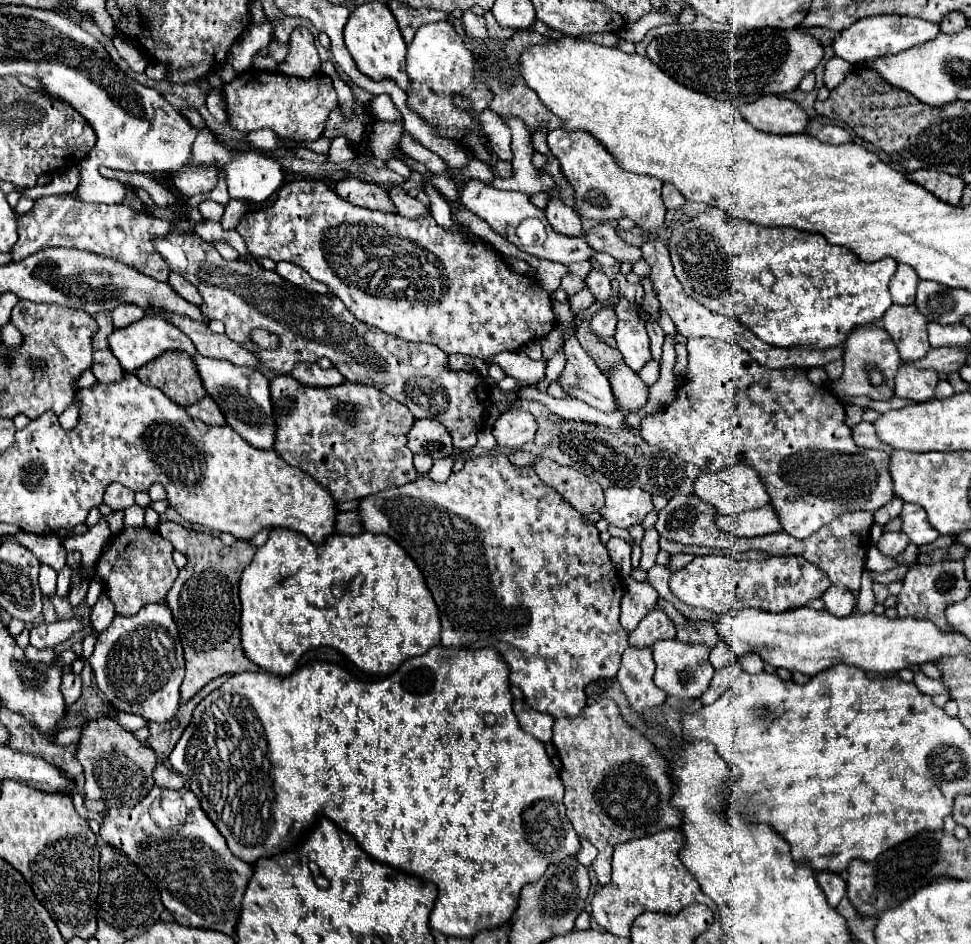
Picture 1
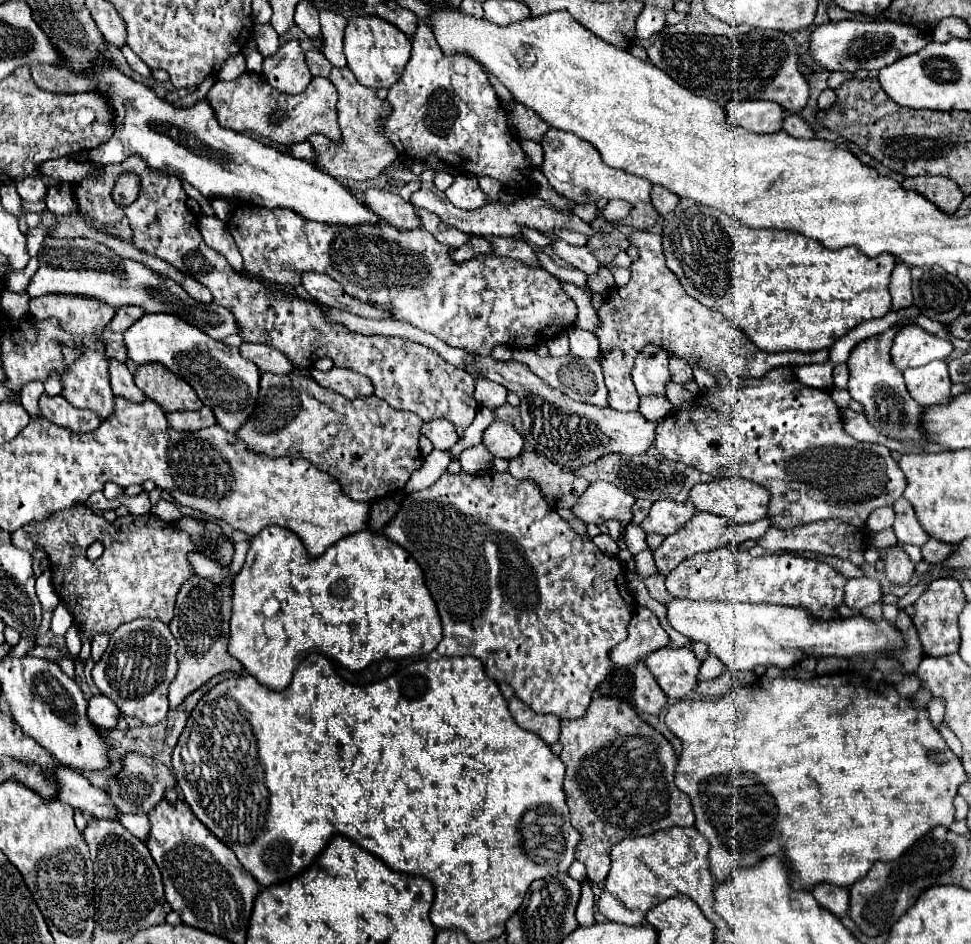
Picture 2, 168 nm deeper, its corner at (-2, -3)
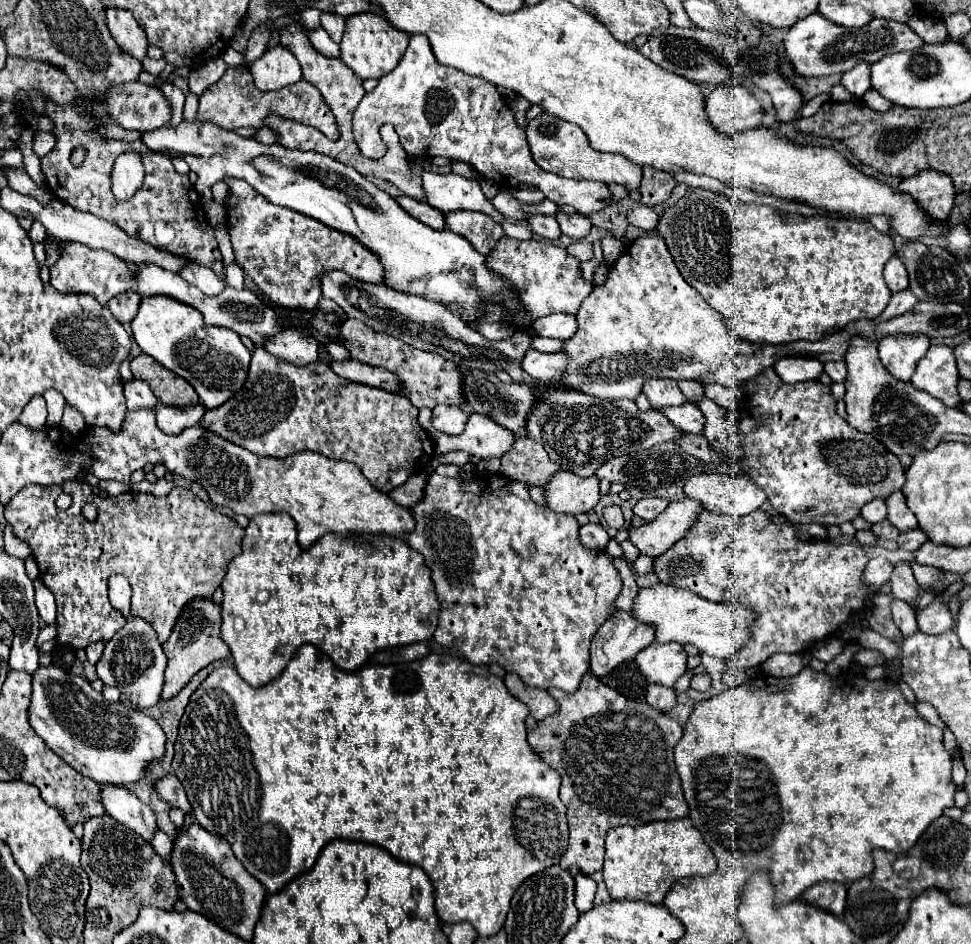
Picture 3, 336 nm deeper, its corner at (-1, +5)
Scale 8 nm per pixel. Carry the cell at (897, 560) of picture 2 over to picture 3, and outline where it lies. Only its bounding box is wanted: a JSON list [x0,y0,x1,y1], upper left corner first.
[889,563,921,609]

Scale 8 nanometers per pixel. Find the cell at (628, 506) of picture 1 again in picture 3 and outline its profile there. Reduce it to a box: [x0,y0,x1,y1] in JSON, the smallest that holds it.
[545,471,599,513]

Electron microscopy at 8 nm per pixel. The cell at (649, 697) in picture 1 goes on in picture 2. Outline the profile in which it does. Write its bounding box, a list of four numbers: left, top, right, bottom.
[632,661,666,713]

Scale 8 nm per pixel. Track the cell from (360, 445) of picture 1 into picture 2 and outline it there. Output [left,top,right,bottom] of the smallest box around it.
[236,371,422,501]

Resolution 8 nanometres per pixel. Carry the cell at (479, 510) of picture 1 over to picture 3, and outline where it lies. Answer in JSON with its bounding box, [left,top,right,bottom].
[405,473,623,691]

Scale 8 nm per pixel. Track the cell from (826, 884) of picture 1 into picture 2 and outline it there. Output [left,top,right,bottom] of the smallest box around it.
[812,883,848,917]

